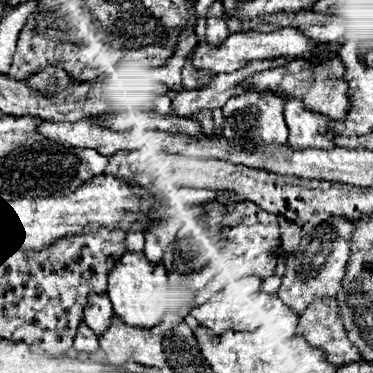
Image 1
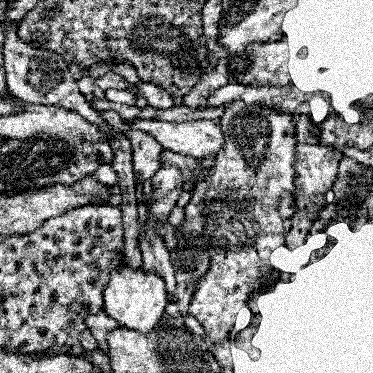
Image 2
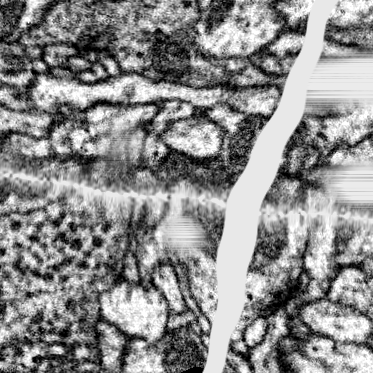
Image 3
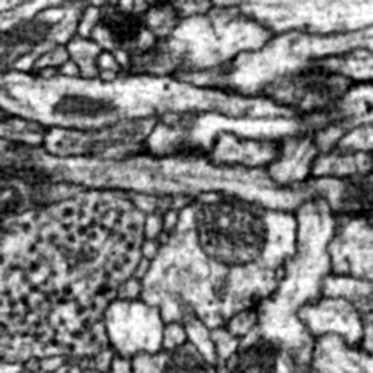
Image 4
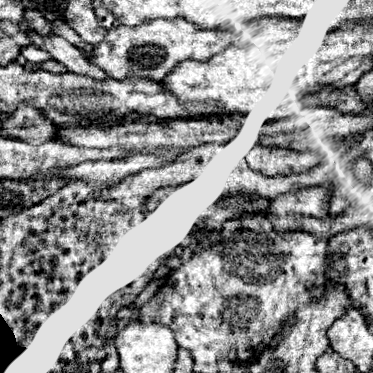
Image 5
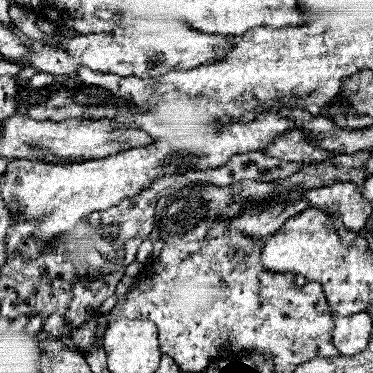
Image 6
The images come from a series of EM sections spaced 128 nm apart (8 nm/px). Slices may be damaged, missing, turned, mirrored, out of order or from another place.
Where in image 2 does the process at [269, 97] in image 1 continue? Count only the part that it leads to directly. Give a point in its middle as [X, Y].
[240, 203]

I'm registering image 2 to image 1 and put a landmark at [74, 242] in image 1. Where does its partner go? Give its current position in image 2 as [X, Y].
[70, 236]

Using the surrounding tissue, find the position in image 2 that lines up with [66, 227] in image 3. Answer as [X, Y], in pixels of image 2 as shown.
[74, 232]

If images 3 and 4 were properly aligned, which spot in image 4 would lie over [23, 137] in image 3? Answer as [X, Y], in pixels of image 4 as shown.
[38, 140]

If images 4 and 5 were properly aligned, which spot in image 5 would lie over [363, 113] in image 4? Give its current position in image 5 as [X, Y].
[363, 109]

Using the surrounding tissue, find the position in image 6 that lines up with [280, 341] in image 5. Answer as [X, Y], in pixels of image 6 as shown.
[261, 324]

